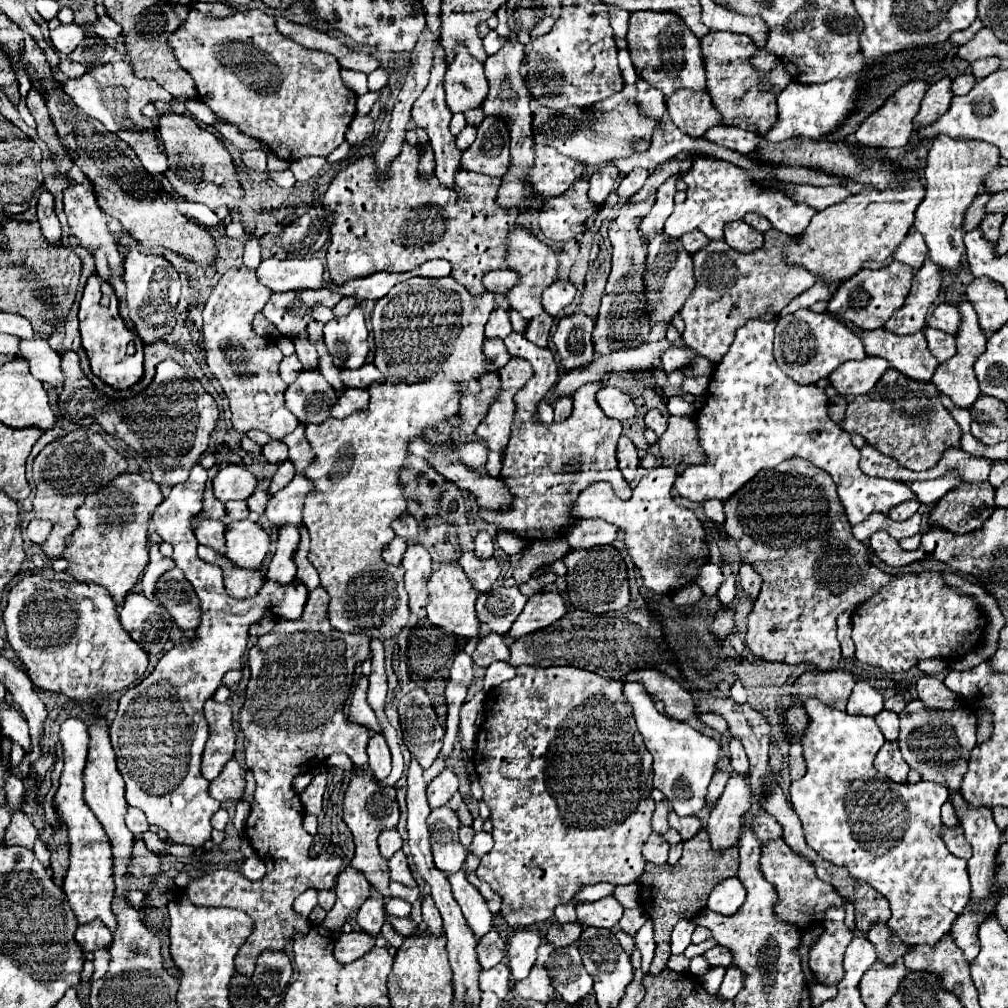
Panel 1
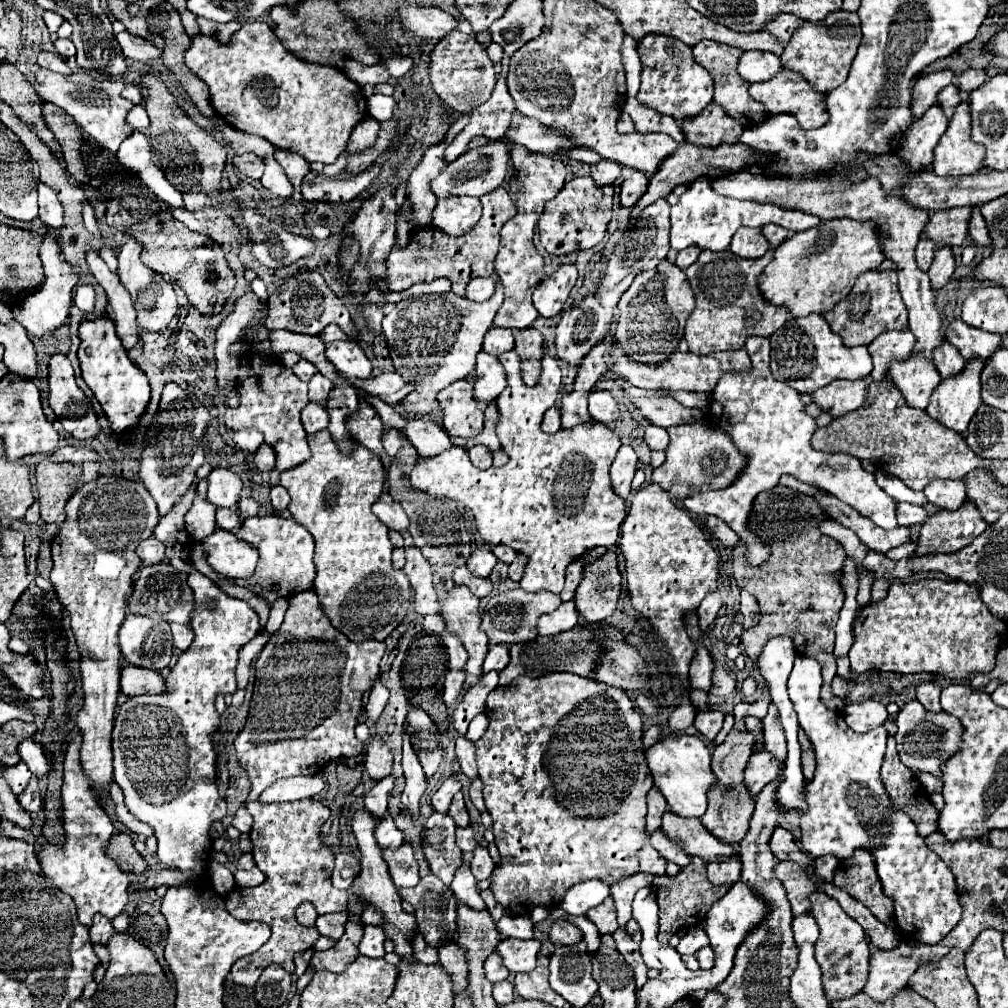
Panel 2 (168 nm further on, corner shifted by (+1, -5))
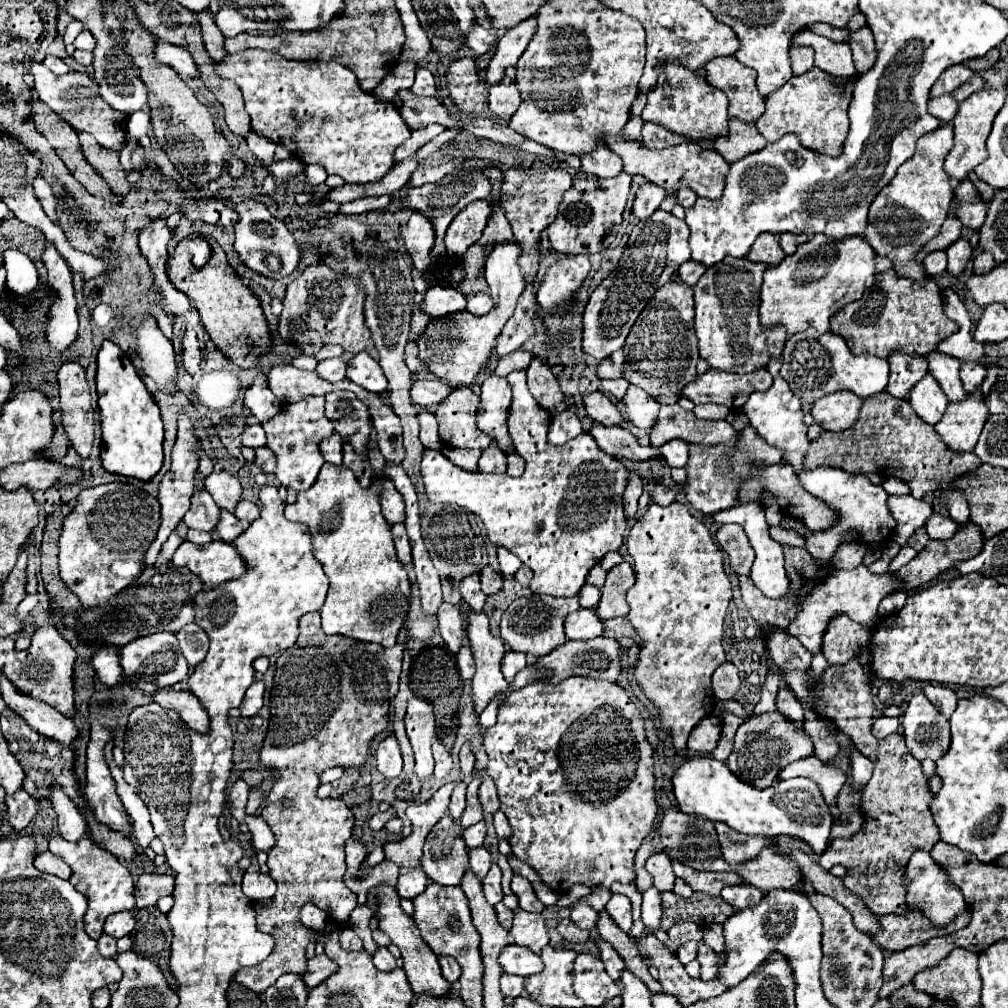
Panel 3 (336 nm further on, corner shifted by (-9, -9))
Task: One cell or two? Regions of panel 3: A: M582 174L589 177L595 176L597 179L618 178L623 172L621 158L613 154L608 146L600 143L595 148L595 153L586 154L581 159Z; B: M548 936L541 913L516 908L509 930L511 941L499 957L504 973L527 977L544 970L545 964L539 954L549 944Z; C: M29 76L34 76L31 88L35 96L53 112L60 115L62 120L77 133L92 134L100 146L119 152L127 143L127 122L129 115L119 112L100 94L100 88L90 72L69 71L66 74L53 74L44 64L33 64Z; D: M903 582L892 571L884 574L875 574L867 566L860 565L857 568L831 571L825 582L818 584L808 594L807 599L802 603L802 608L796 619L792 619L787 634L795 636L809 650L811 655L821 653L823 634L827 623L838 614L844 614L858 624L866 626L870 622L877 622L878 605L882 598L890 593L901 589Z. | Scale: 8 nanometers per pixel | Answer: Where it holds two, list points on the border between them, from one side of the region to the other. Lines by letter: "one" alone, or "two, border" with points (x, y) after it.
A: one
B: two, border (510, 941), (519, 945), (525, 945), (538, 954)
C: one
D: one

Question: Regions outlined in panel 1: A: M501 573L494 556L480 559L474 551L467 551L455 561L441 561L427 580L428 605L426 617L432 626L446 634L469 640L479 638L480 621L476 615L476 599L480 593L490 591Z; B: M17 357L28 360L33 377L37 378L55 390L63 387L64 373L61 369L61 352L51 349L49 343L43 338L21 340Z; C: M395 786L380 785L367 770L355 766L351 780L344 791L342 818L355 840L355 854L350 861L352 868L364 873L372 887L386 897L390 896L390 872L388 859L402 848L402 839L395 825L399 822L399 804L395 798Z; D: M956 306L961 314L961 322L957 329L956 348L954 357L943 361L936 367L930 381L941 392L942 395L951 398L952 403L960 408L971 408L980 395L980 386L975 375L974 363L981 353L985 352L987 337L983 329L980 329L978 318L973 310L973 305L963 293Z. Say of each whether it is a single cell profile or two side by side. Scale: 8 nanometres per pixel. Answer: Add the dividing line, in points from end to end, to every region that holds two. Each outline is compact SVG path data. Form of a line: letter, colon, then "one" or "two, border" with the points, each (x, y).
A: two, border (458, 561), (466, 578), (479, 593)
B: one
C: two, border (393, 828), (385, 829), (377, 837), (379, 852), (387, 860)
D: one

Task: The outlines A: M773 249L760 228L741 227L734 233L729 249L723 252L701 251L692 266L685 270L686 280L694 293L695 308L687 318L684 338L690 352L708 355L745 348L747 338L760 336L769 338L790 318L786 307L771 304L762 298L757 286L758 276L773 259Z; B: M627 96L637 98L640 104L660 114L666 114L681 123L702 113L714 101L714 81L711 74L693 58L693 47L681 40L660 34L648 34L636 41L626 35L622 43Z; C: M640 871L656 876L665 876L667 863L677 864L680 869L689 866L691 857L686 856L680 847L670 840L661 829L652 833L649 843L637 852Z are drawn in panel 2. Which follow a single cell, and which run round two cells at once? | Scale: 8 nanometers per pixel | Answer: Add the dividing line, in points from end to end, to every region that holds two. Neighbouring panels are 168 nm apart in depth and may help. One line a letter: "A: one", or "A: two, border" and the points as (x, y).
A: two, border (728, 249), (737, 255), (749, 258), (760, 257), (770, 249)
B: two, border (637, 41), (636, 49), (640, 58), (641, 70), (639, 88), (634, 96)
C: two, border (649, 842), (657, 852), (667, 862)

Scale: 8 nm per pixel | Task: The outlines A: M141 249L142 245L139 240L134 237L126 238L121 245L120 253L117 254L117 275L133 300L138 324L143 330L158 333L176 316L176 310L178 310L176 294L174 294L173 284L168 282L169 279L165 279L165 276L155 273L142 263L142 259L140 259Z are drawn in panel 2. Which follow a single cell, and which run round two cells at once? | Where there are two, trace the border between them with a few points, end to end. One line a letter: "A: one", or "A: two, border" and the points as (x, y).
A: one

